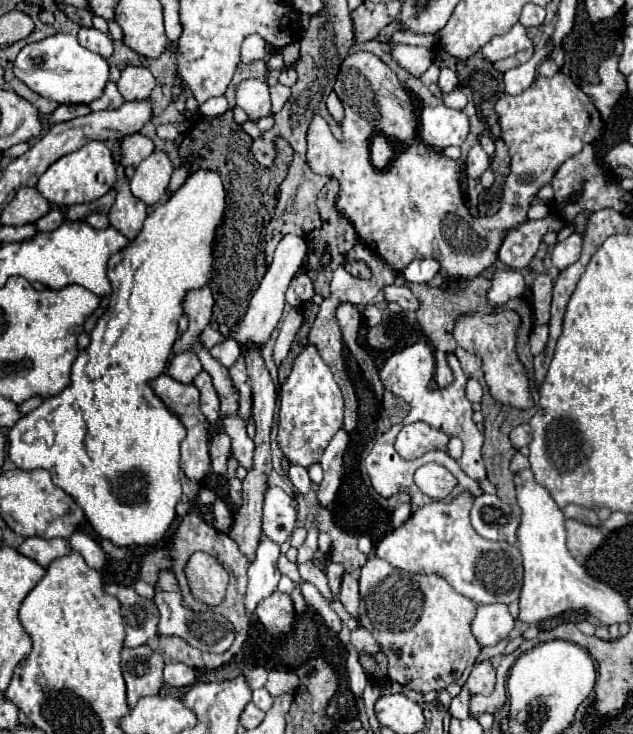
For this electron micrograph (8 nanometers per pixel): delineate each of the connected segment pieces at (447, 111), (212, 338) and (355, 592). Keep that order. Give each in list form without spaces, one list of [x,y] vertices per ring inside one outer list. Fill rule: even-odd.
[[[427,105],[419,113],[421,141],[437,151],[449,145],[461,145],[469,133],[469,119],[463,111],[445,105]]]
[[[205,327],[197,339],[199,339],[199,343],[201,343],[205,349],[211,349],[213,345],[217,345],[217,343],[223,339],[223,335],[221,335],[219,331],[211,329],[211,327]]]
[[[349,573],[343,575],[339,601],[343,603],[343,607],[347,609],[347,613],[349,613],[351,617],[359,617],[359,615],[357,615],[357,609],[359,609],[359,583],[357,583],[357,579],[353,579]]]

